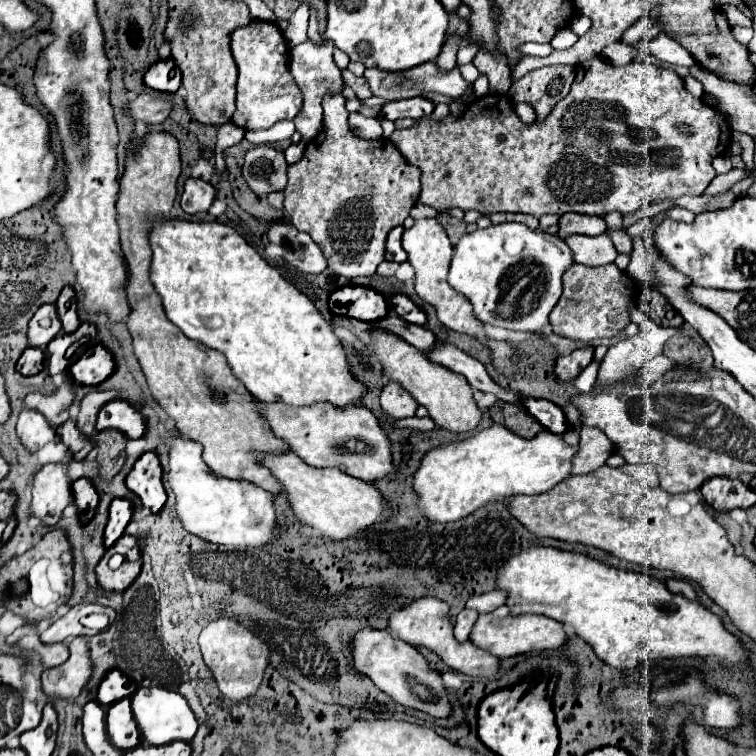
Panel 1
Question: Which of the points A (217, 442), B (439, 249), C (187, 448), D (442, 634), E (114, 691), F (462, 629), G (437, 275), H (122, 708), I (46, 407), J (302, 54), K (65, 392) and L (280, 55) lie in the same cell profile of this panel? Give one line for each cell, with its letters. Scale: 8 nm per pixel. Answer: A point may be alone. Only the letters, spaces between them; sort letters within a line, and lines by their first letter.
A
B G
C
D
E
F
H
I K
J
L

